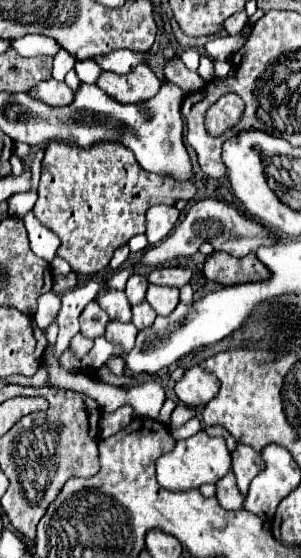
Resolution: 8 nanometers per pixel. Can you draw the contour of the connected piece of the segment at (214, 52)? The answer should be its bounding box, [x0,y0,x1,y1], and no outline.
[205,31,247,61]

